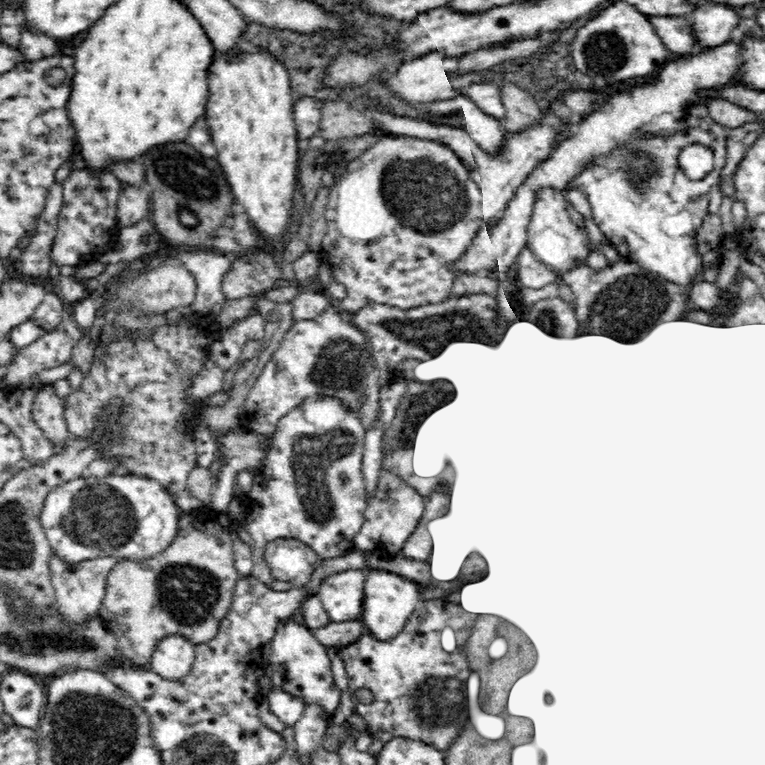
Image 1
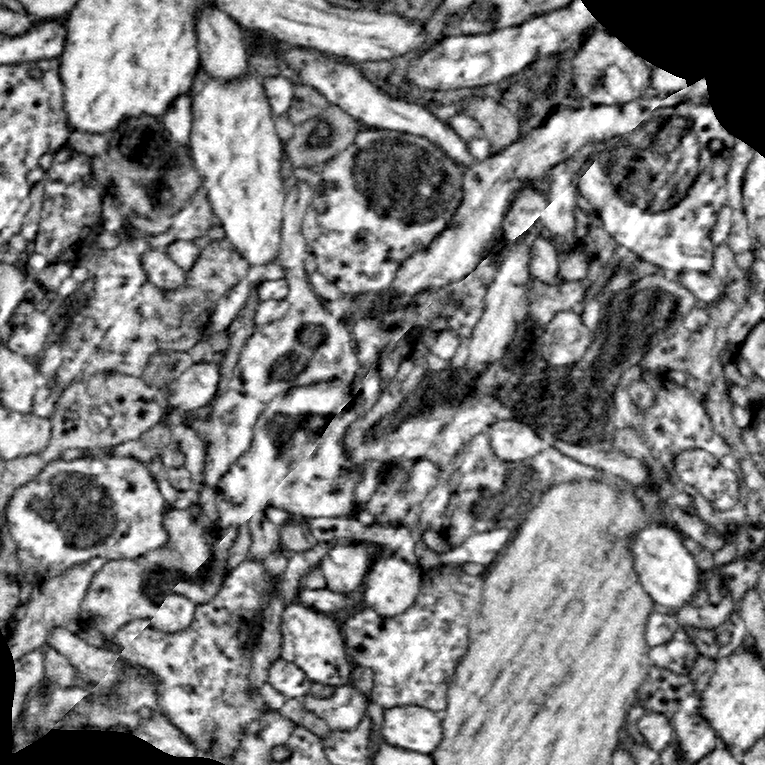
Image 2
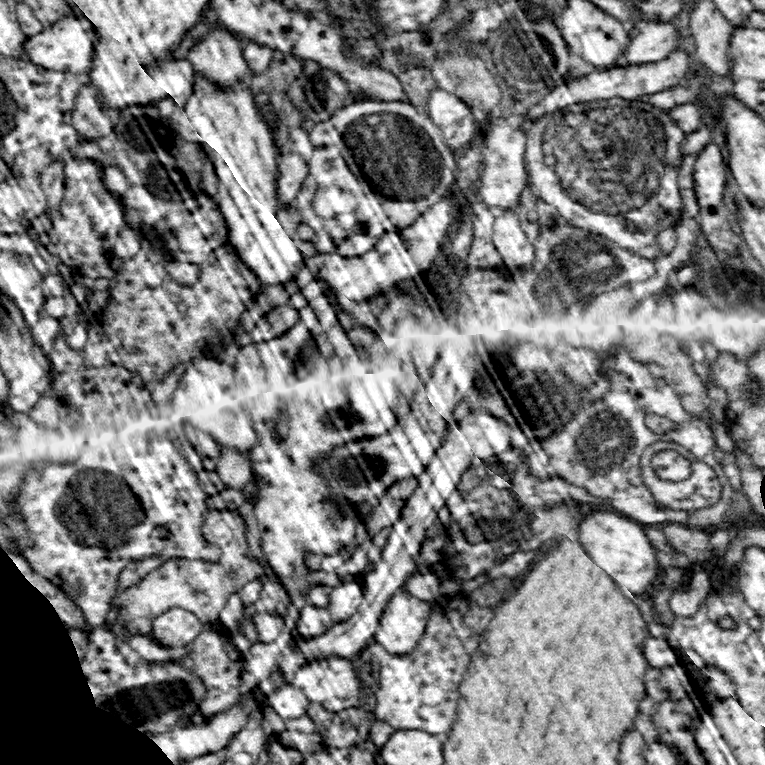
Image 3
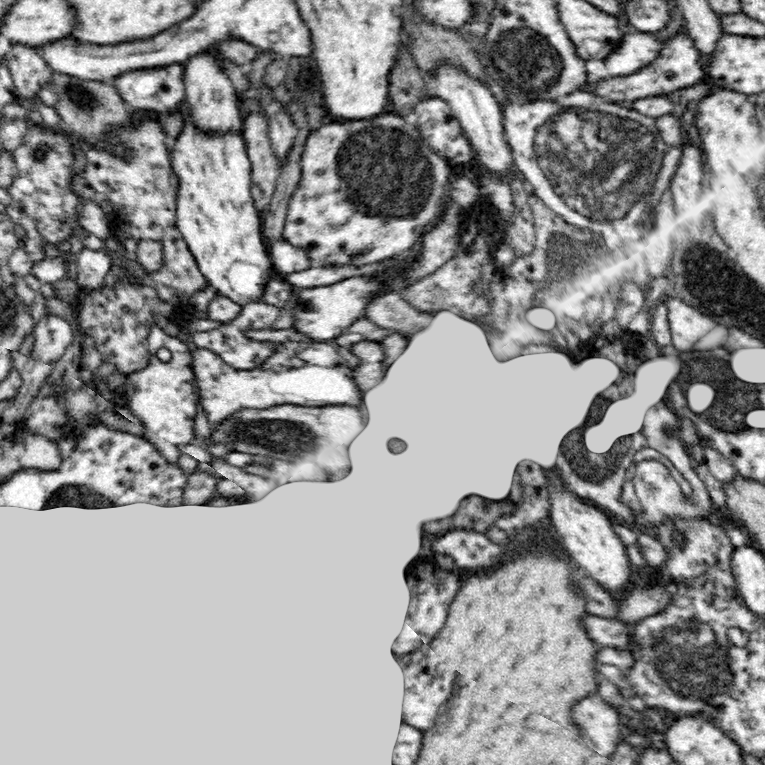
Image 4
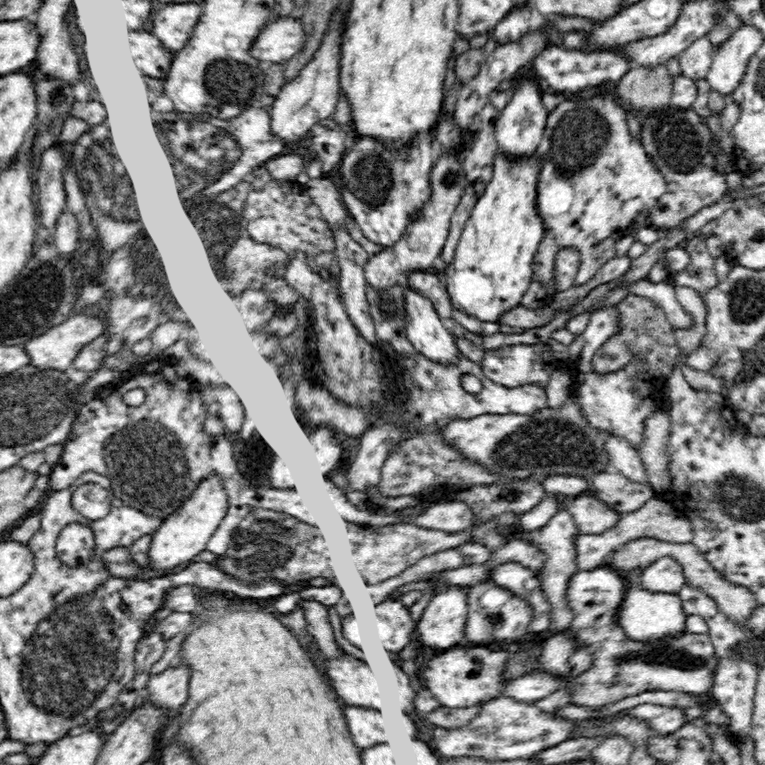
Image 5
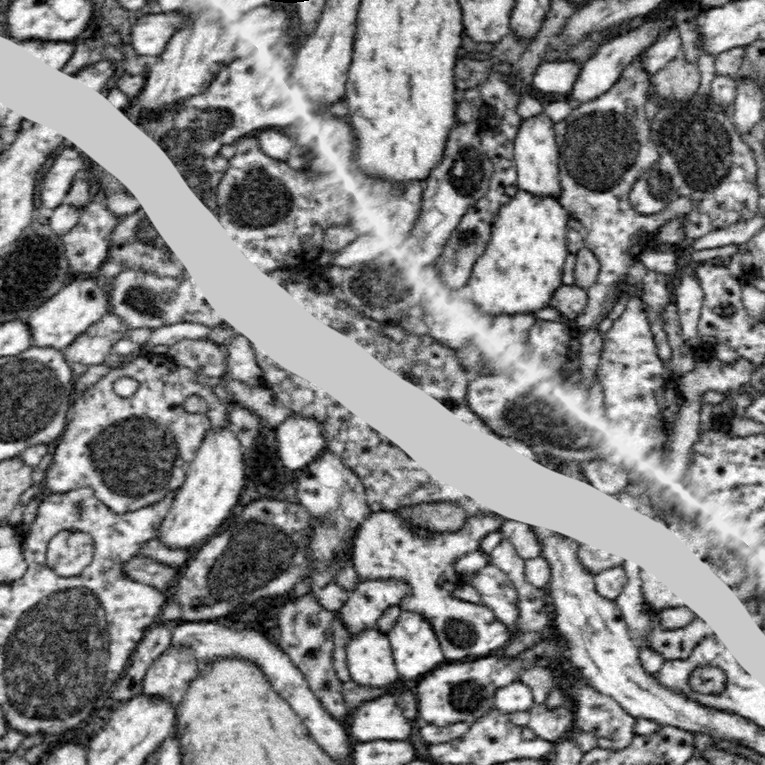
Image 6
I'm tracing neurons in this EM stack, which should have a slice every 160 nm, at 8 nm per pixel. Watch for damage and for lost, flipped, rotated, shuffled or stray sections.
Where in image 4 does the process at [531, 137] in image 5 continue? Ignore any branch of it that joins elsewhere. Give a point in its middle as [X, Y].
[214, 101]

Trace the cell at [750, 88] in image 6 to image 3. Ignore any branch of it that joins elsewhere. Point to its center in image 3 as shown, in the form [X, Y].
[3, 34]

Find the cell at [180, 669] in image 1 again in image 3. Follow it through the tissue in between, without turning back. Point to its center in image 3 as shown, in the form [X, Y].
[176, 627]

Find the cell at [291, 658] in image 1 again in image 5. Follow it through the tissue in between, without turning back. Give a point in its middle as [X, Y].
[464, 677]

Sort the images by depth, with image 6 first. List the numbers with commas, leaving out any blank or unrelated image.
6, 5, 4, 3, 2, 1

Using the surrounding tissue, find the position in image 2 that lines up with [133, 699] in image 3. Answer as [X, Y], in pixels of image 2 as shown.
[123, 674]

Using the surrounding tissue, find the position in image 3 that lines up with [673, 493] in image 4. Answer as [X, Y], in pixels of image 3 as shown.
[684, 482]

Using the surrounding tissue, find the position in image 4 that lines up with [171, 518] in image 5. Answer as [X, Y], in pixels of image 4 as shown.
[572, 485]

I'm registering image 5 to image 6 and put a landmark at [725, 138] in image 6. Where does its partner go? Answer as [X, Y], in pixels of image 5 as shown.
[703, 125]

